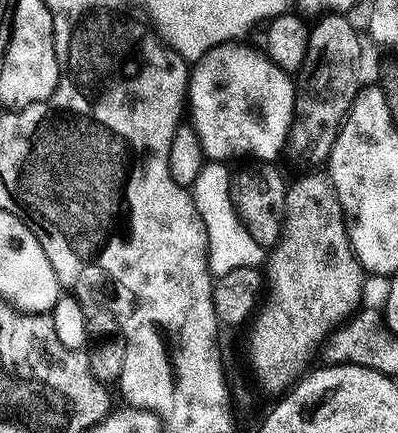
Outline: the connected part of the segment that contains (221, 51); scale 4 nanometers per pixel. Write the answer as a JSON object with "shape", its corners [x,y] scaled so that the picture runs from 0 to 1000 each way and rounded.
{"shape":[[[585,97],[578,102],[550,102],[548,106],[538,106],[528,113],[528,118],[523,118],[520,125],[515,125],[515,129],[505,139],[490,141],[490,145],[485,145],[477,157],[477,173],[472,180],[472,229],[467,233],[467,259],[475,270],[482,266],[482,270],[477,270],[482,298],[492,305],[497,314],[497,328],[508,337],[508,346],[513,349],[515,363],[520,363],[520,367],[533,374],[583,374],[583,367],[588,367],[590,360],[623,360],[613,365],[631,365],[636,372],[643,374],[683,374],[696,367],[691,360],[698,358],[701,351],[711,353],[716,349],[724,328],[724,303],[729,300],[729,291],[734,289],[734,266],[739,263],[739,236],[744,233],[744,196],[739,192],[736,178],[726,173],[726,169],[711,166],[711,162],[706,162],[701,152],[691,143],[686,143],[686,139],[681,139],[681,134],[676,134],[671,125],[656,118],[651,109],[643,109],[646,113],[631,111],[628,104],[613,99],[623,97]]]}

